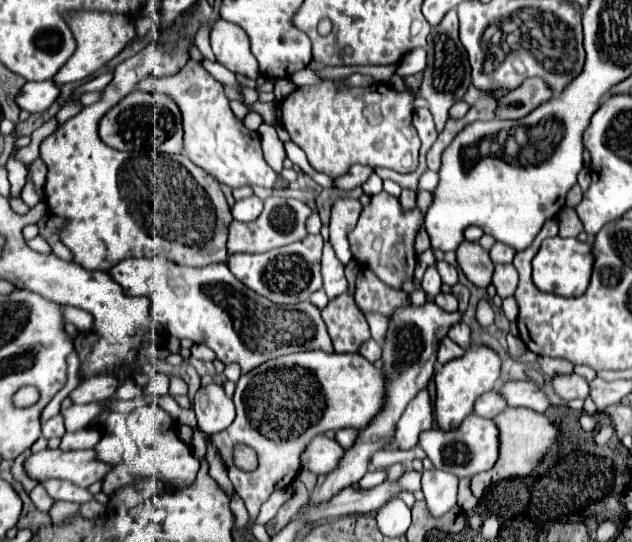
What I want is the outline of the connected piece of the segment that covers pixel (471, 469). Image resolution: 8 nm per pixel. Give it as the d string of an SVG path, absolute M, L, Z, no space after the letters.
M470 415L456 431L444 433L440 429L430 429L422 433L420 445L436 469L454 473L456 477L474 477L474 473L492 469L494 461L498 461L498 427L492 419Z

